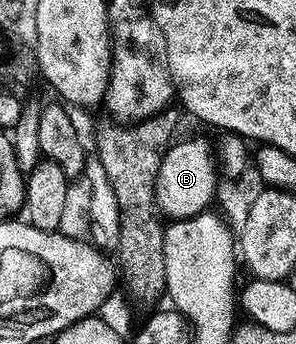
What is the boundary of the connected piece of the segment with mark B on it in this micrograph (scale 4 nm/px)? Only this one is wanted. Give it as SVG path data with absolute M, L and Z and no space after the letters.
M200 136L179 139L162 155L156 186L159 210L175 221L203 213L213 203L219 182L218 158L211 142Z

